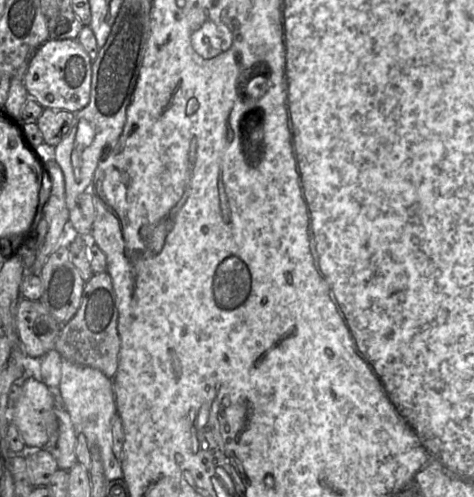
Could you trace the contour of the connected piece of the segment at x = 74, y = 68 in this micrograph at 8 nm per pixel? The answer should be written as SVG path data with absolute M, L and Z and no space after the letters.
M77 39L47 40L33 54L23 77L30 98L44 109L76 113L90 101L92 61Z

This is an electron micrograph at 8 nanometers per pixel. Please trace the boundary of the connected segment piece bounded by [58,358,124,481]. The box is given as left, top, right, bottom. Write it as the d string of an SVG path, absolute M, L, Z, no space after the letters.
M62 358L58 389L74 427L87 438L89 451L90 443L97 443L99 446L106 480L122 479L124 474L121 462L113 452L112 418L117 413L113 381L98 369L74 364Z

